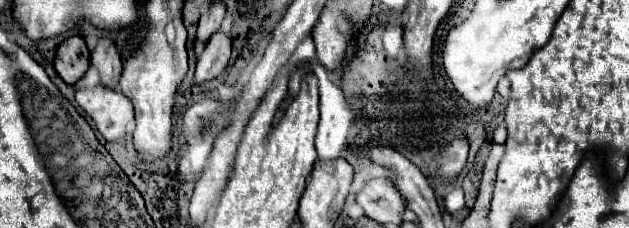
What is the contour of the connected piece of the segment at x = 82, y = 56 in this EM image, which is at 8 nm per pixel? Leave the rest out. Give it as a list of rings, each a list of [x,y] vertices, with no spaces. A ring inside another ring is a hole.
[[[81,34],[69,36],[59,48],[55,56],[55,70],[57,74],[69,82],[75,84],[89,68],[89,48]]]

